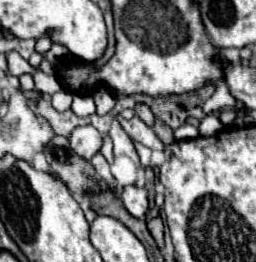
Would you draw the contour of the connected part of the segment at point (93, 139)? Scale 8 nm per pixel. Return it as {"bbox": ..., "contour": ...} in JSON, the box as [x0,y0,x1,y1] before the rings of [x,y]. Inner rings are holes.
{"bbox":[70,126,102,160],"contour":[[[78,126],[70,134],[70,148],[80,156],[90,160],[102,146],[102,136],[94,126]]]}

